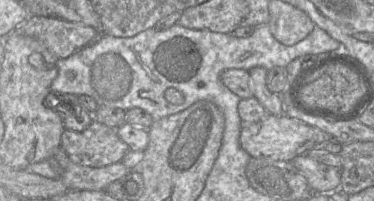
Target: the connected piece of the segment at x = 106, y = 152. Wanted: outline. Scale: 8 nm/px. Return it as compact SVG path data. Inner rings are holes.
M94 119L83 131L65 129L61 148L72 162L96 168L122 161L129 151L129 146L119 138L116 129Z

